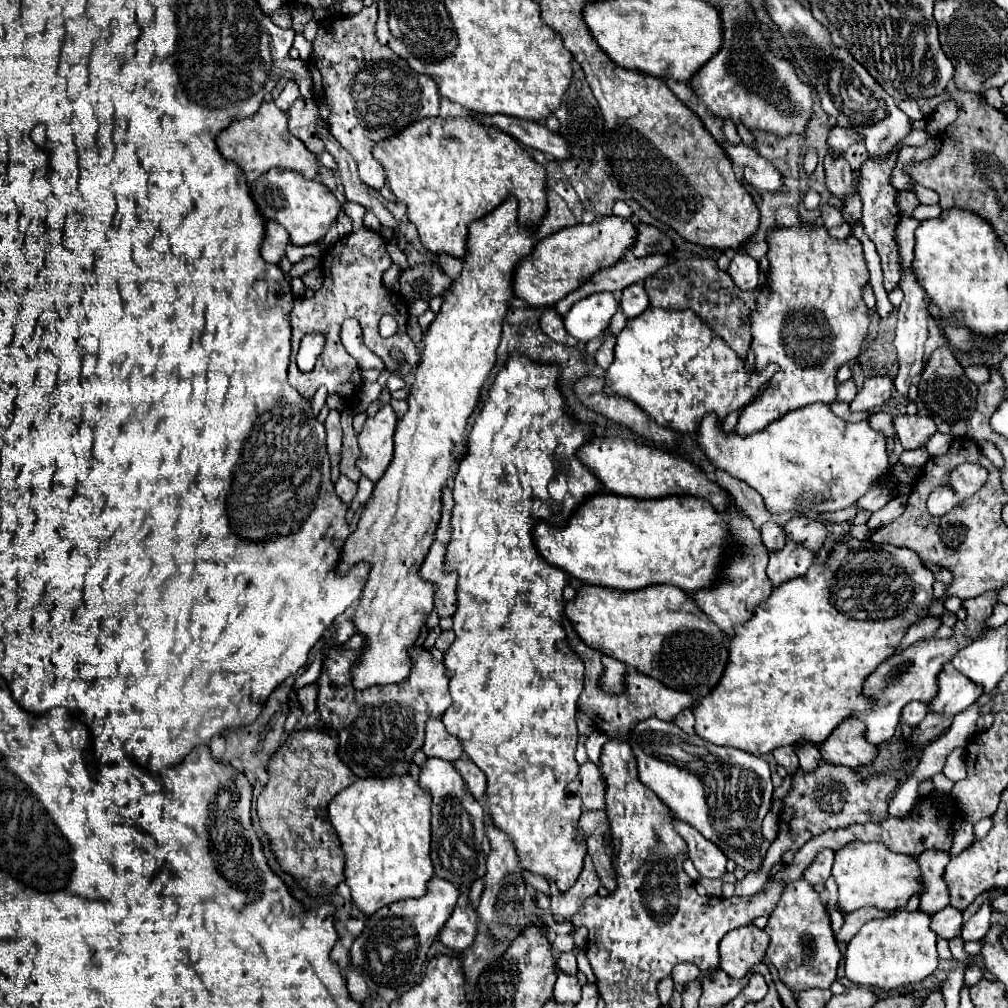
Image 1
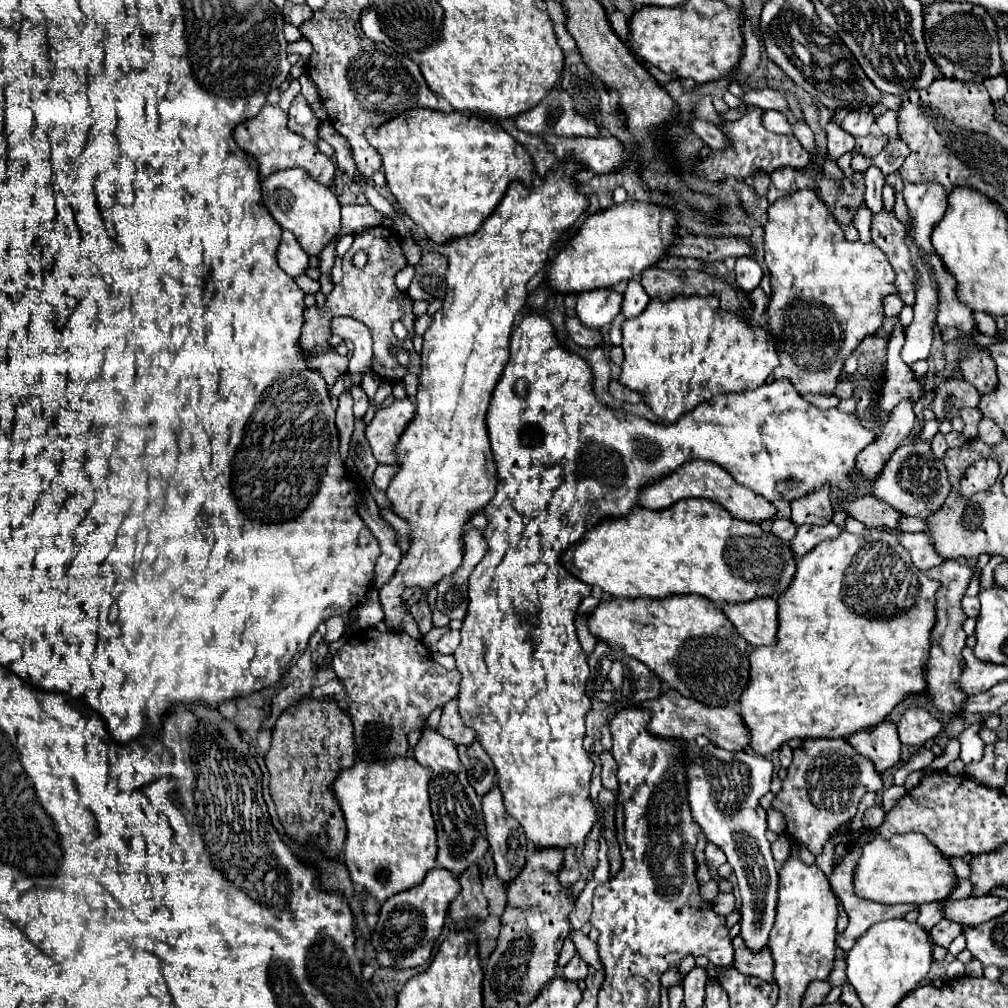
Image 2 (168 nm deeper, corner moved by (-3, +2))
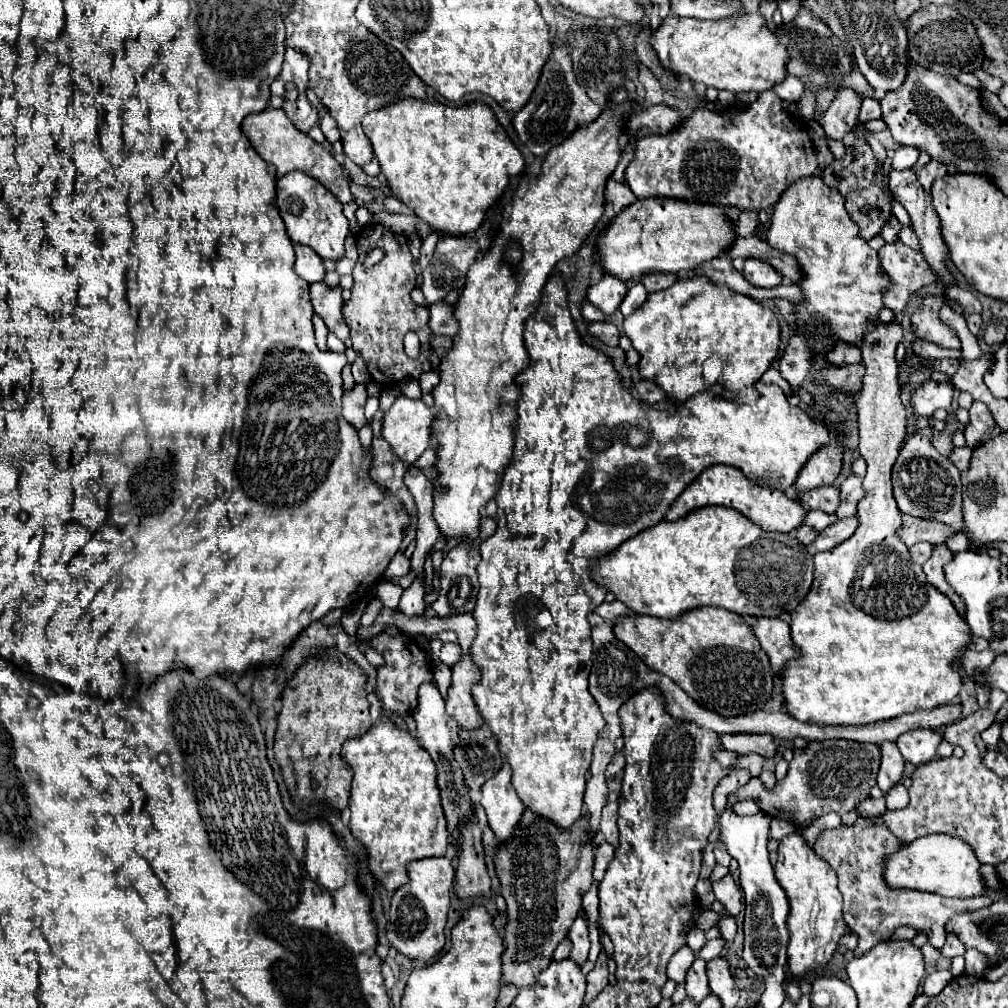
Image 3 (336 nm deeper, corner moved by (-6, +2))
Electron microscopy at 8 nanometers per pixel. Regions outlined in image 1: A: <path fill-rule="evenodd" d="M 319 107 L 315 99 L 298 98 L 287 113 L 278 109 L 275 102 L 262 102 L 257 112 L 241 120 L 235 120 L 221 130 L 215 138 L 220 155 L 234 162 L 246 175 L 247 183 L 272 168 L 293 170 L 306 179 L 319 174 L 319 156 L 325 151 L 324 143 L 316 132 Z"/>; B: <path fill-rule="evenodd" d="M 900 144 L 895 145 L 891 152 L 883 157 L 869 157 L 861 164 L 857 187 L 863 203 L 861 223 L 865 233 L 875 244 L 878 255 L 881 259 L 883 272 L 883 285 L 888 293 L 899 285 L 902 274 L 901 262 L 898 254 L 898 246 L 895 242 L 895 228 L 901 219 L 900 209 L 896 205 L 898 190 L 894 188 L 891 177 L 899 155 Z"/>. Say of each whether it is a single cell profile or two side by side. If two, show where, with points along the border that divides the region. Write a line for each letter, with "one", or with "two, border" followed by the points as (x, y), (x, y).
A: two, border (287, 113), (289, 131), (317, 158)
B: one

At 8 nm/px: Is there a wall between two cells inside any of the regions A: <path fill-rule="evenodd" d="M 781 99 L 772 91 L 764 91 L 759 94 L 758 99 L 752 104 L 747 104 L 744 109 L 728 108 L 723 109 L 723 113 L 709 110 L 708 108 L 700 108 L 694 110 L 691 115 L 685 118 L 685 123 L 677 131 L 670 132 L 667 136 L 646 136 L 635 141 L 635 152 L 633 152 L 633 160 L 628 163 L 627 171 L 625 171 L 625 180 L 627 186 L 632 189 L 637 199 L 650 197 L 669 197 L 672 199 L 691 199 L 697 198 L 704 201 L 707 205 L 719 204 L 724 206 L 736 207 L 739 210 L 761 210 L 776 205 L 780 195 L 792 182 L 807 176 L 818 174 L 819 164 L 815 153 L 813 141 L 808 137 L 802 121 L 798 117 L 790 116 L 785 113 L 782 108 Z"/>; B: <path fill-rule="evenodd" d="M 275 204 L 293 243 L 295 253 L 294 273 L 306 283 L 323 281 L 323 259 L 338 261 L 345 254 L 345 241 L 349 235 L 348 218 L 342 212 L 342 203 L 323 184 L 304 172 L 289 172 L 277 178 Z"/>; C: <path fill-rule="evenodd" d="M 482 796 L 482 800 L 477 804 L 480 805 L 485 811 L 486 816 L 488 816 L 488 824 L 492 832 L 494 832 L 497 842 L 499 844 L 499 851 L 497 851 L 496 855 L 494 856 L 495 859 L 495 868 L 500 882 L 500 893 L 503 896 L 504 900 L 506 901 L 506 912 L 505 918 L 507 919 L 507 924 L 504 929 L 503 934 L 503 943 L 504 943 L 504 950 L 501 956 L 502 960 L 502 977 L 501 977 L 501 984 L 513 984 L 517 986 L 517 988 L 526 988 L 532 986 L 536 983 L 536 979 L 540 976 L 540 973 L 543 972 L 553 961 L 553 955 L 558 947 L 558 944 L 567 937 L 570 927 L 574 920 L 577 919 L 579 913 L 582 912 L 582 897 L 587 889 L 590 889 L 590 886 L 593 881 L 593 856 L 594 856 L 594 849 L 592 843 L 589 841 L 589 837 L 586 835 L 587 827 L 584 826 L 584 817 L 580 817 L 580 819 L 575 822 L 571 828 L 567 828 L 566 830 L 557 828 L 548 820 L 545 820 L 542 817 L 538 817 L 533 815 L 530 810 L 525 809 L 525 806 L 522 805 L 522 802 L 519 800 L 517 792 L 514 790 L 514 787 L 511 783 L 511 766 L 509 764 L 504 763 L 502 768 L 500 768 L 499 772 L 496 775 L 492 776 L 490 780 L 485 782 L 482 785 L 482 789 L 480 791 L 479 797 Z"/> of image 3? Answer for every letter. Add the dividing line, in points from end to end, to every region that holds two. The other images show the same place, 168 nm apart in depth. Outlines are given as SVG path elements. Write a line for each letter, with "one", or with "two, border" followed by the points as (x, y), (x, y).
A: one
B: two, border (293, 243), (302, 243), (311, 247), (323, 258)
C: two, border (525, 809), (517, 825), (516, 834), (508, 842), (499, 845)

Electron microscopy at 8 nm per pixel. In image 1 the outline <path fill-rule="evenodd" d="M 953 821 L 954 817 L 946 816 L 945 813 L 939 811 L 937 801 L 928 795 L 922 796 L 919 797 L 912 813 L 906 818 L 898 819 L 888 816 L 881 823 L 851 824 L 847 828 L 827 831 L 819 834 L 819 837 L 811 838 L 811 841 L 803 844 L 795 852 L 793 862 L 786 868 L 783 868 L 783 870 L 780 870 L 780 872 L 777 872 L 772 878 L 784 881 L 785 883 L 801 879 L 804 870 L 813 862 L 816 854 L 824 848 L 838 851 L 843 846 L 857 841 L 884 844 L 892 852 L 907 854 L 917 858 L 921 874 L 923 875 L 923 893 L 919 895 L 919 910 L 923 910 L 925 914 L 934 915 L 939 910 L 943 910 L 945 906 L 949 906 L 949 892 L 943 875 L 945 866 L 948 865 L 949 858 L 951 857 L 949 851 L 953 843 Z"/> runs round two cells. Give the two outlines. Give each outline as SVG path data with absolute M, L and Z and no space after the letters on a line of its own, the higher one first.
M928 795L922 796L919 797L912 813L906 818L898 819L888 816L881 823L867 822L867 824L851 824L847 828L827 831L819 834L819 837L811 838L811 841L803 844L795 852L793 862L786 868L783 868L783 870L780 870L780 872L777 872L772 878L784 881L785 883L795 882L795 880L801 879L802 873L813 862L813 859L820 850L829 848L832 851L838 851L843 846L857 841L884 844L892 852L907 854L914 858L917 858L917 856L920 856L925 850L929 849L950 851L953 843L953 821L954 817L946 816L945 813L939 811L937 801Z
M929 849L917 856L923 875L923 893L919 895L919 910L934 915L949 906L949 892L943 875L951 854L949 851Z

